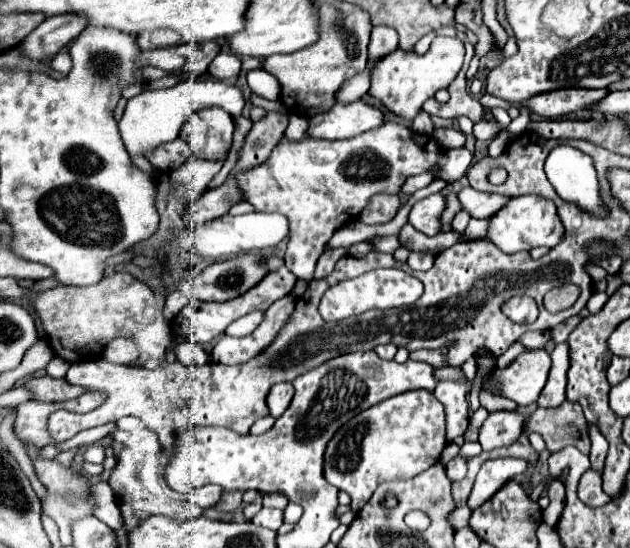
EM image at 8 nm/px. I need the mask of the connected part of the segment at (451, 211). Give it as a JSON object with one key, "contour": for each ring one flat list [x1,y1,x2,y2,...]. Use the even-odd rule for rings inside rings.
{"contour":[[449,193,449,195,447,195,447,207,445,207,443,217,441,217,441,221,447,225,447,231,451,229,451,221,453,221,453,217,455,217,459,211,461,211,461,203,457,201,457,193]]}

